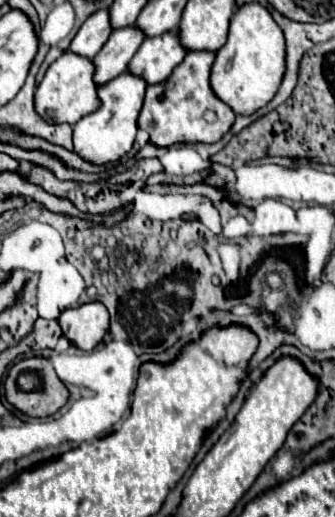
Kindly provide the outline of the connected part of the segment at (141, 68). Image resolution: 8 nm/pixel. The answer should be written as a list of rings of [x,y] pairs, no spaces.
[[[175,29],[153,39],[145,39],[127,69],[139,77],[143,75],[143,79],[151,85],[165,81],[185,55],[187,51],[181,47],[179,31]]]

